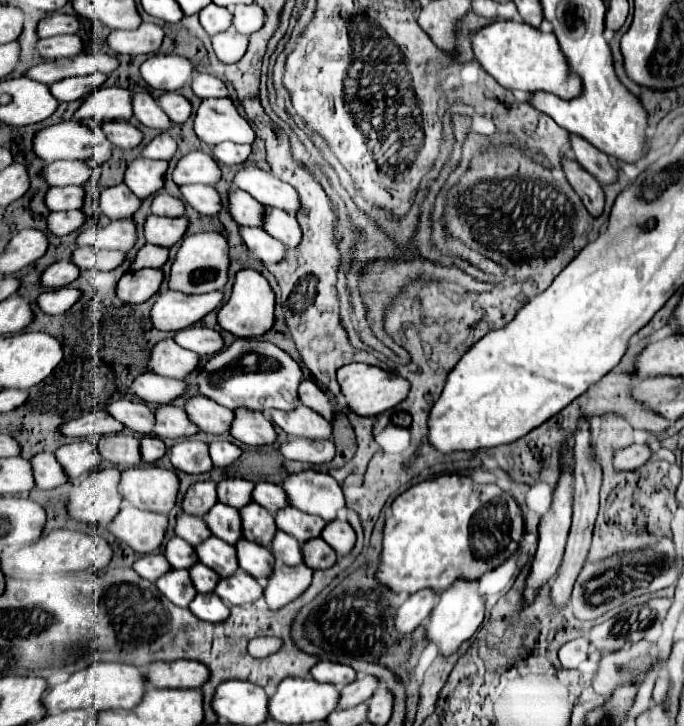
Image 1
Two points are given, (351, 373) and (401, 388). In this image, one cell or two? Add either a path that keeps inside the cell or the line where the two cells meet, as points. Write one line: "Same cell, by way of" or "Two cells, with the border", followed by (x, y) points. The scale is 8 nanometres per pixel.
Same cell, by way of (376, 385)

